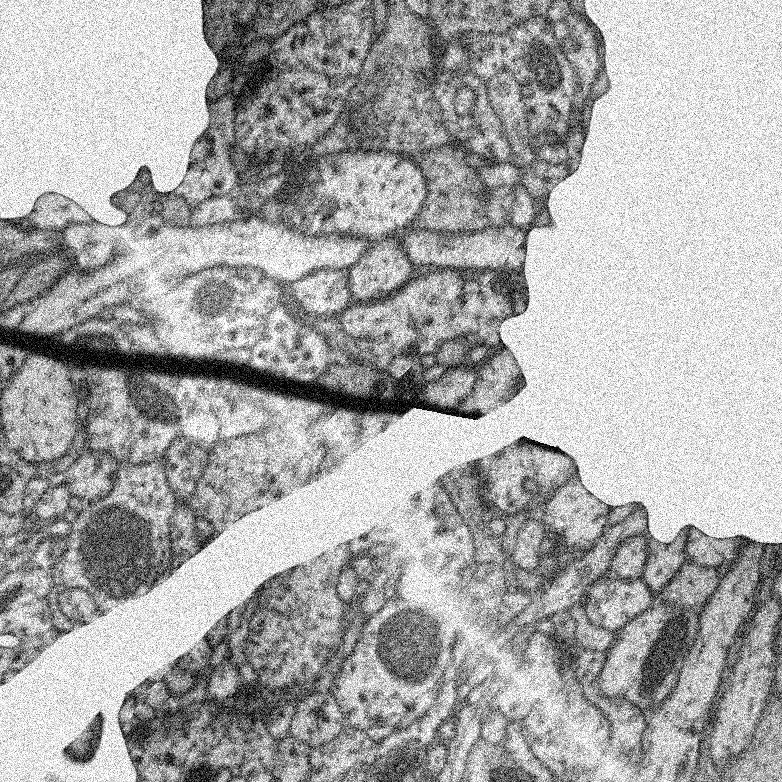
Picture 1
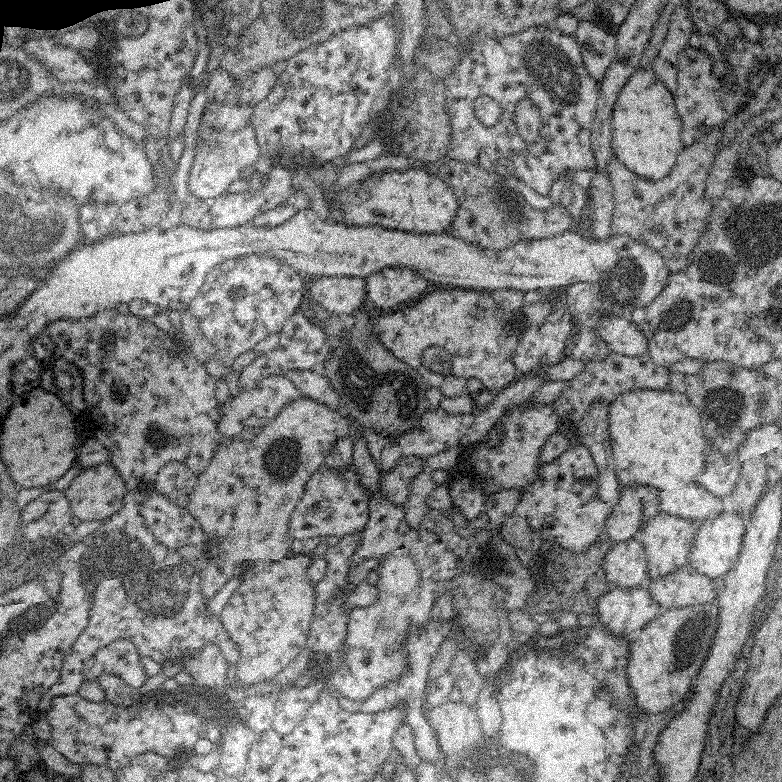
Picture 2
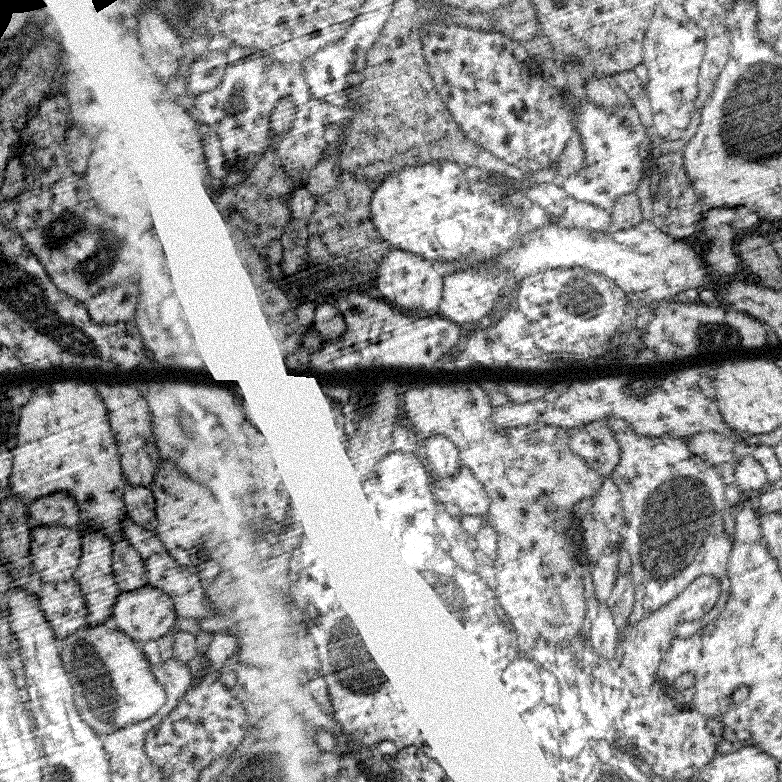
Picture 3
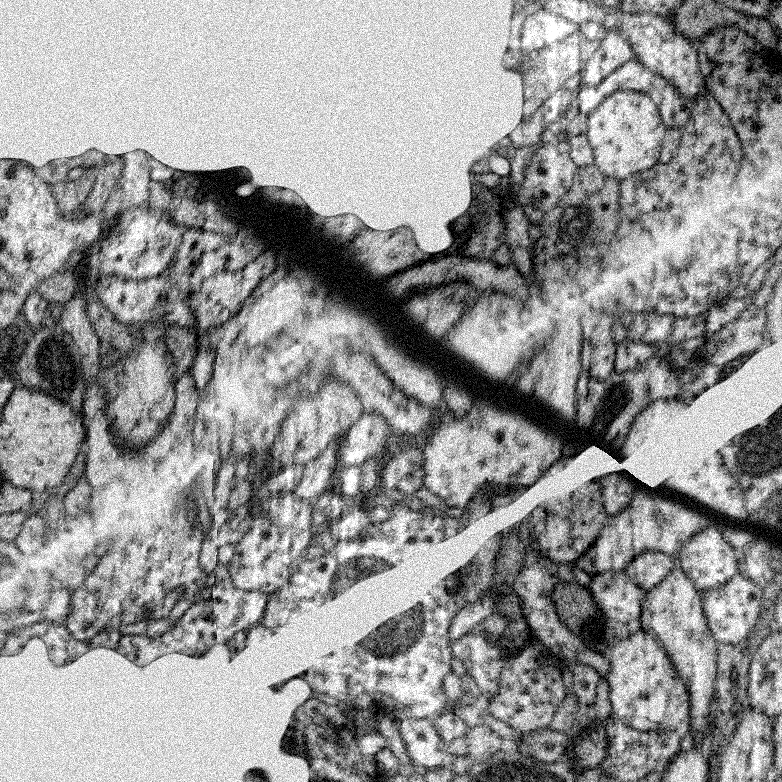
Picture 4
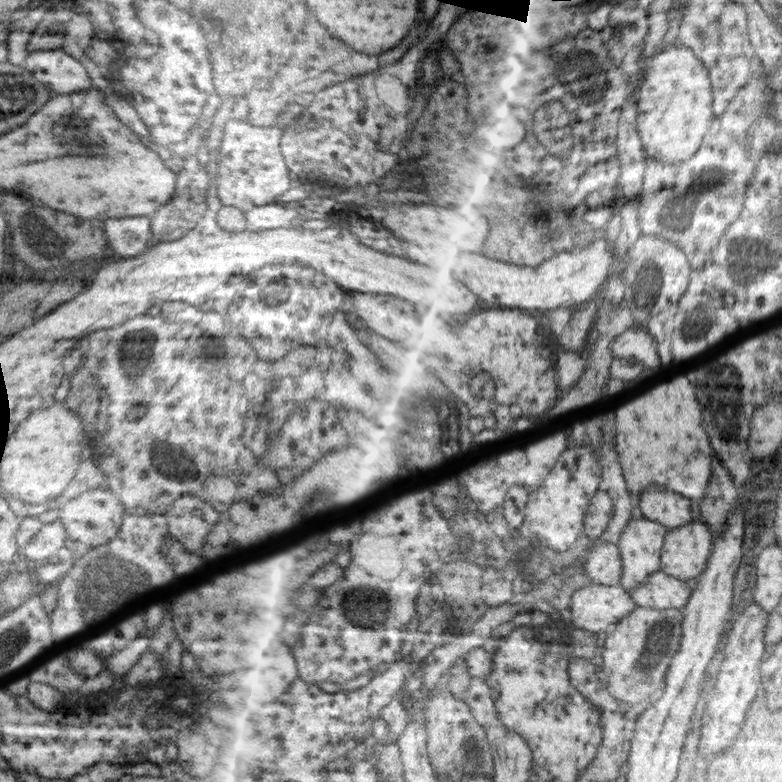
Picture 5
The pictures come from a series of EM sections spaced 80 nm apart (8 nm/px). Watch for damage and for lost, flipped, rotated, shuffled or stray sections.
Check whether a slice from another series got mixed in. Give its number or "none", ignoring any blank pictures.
none

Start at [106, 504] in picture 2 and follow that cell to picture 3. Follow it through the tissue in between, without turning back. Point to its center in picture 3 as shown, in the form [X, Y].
[715, 448]

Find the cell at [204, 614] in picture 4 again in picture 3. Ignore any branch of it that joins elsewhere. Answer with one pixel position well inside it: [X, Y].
[617, 701]

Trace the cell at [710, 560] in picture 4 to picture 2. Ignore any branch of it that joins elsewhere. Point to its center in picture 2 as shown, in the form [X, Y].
[718, 542]

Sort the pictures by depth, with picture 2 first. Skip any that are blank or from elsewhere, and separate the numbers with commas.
2, 5, 1, 3, 4

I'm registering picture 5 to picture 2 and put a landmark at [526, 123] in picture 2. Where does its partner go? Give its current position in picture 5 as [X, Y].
[549, 132]

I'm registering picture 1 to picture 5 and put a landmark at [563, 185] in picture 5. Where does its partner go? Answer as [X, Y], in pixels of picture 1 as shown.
[511, 158]

